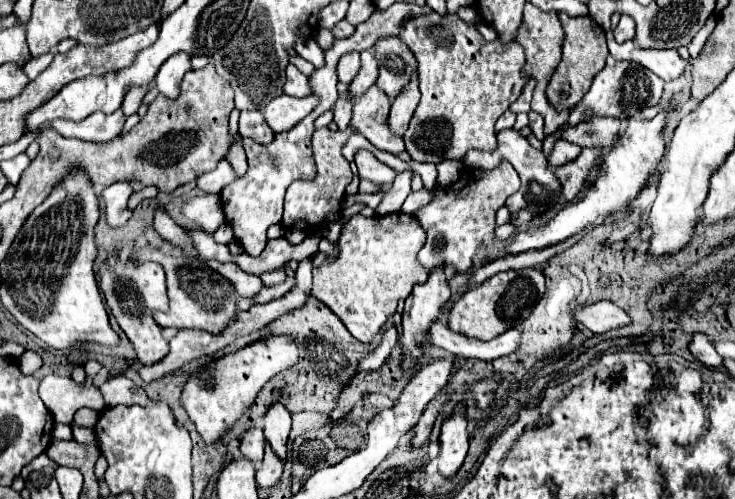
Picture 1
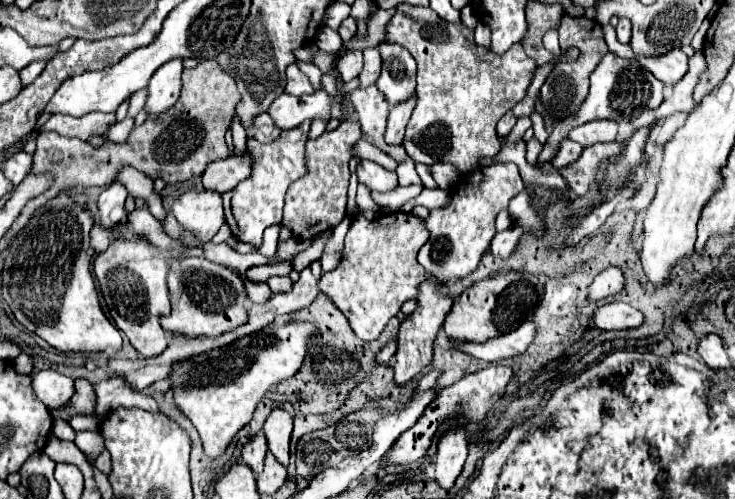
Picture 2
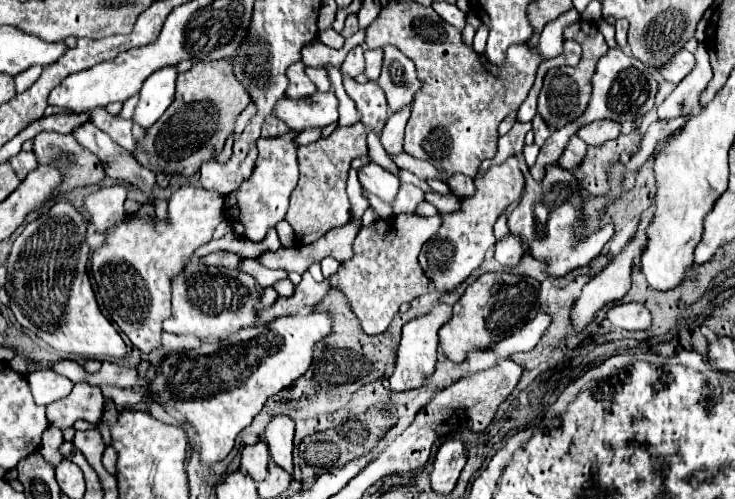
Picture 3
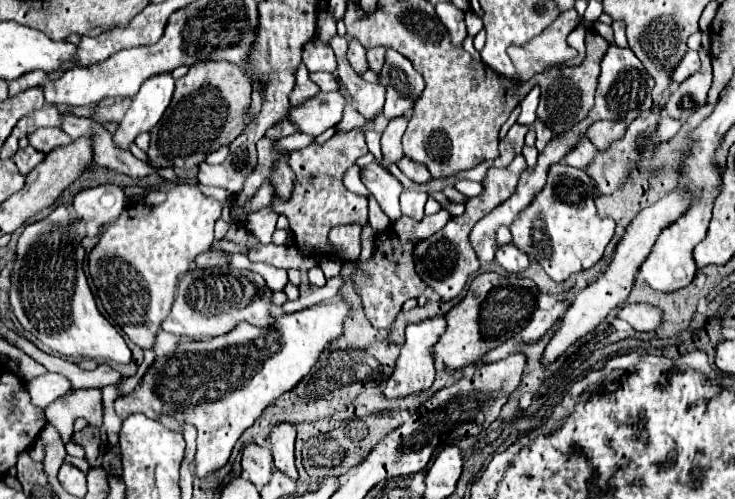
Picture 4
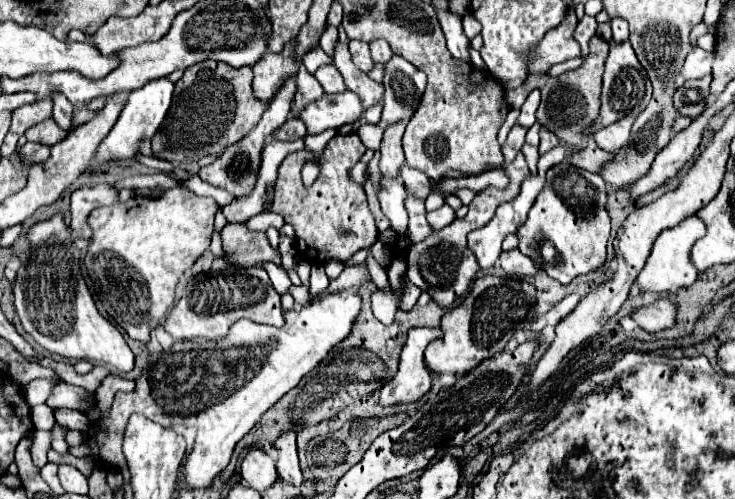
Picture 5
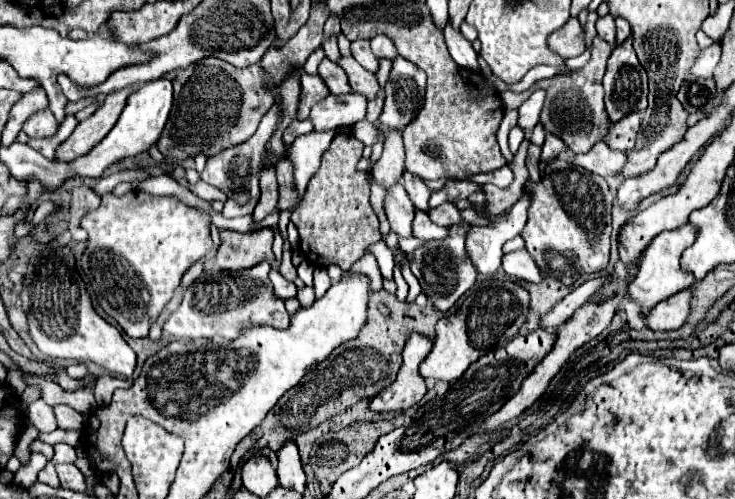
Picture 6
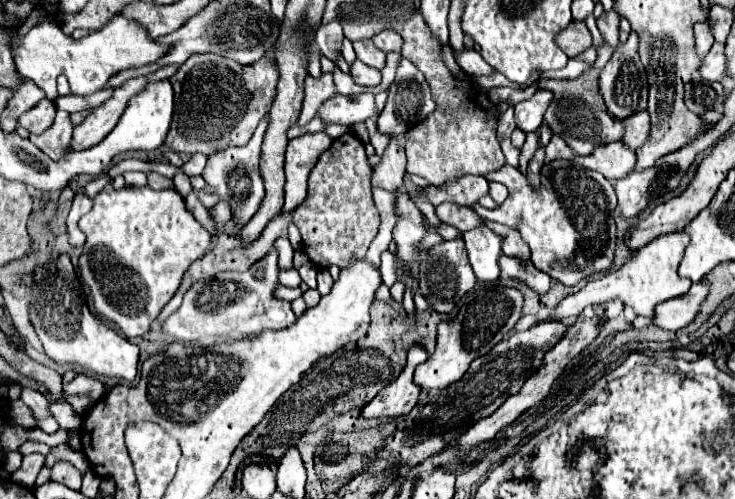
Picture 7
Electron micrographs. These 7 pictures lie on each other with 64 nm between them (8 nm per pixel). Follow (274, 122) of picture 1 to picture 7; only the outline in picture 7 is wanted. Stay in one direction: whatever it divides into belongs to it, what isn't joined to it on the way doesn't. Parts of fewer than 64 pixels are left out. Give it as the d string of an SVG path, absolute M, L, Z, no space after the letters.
M362 92L356 96L336 94L330 100L326 100L322 108L318 108L318 118L322 120L324 126L330 126L330 124L354 126L356 122L364 122L370 116L378 116L374 108L372 92Z

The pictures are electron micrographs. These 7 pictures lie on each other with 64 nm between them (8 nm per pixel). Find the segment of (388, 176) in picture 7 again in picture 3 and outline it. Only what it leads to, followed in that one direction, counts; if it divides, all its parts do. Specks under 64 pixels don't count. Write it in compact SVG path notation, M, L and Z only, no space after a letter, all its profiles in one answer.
M410 106L390 114L390 118L380 134L380 142L390 156L402 152L402 138L404 138L404 126L408 122L408 116L410 116Z

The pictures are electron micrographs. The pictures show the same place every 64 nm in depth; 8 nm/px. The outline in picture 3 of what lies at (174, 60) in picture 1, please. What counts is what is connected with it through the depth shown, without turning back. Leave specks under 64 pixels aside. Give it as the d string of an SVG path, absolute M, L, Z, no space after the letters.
M170 66L162 68L162 72L154 72L154 76L144 82L140 90L140 102L132 116L134 122L138 122L142 128L148 128L166 112L166 108L174 102L176 76L178 68Z

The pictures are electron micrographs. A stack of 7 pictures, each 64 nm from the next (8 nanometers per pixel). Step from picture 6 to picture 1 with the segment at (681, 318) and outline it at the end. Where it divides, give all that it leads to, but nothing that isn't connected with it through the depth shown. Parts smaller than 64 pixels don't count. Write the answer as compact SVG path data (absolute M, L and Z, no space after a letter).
M594 302L588 306L576 308L572 318L578 326L584 326L594 334L602 334L630 322L628 314L618 306L614 306L612 302Z

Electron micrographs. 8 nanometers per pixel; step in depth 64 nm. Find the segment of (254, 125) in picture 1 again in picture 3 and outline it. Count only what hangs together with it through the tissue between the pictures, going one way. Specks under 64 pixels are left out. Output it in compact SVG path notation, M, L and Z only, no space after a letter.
M266 116L264 124L262 124L262 138L274 138L274 136L280 136L280 134L286 134L290 128L278 120L276 116Z

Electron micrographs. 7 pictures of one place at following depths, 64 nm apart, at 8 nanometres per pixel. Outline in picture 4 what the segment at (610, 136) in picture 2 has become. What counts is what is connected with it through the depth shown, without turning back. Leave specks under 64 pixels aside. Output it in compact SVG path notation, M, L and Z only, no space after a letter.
M600 120L600 122L594 122L594 124L586 130L586 138L588 138L598 150L604 150L604 148L608 148L612 142L622 140L624 132L626 132L626 124L624 124L624 122Z

